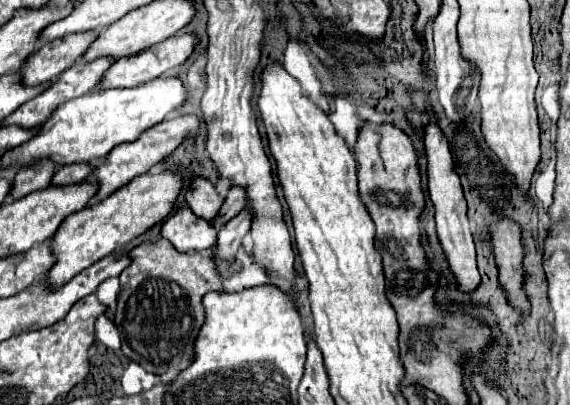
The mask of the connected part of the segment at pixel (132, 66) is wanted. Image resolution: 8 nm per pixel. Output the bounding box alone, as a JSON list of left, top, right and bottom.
[98,33,196,89]

